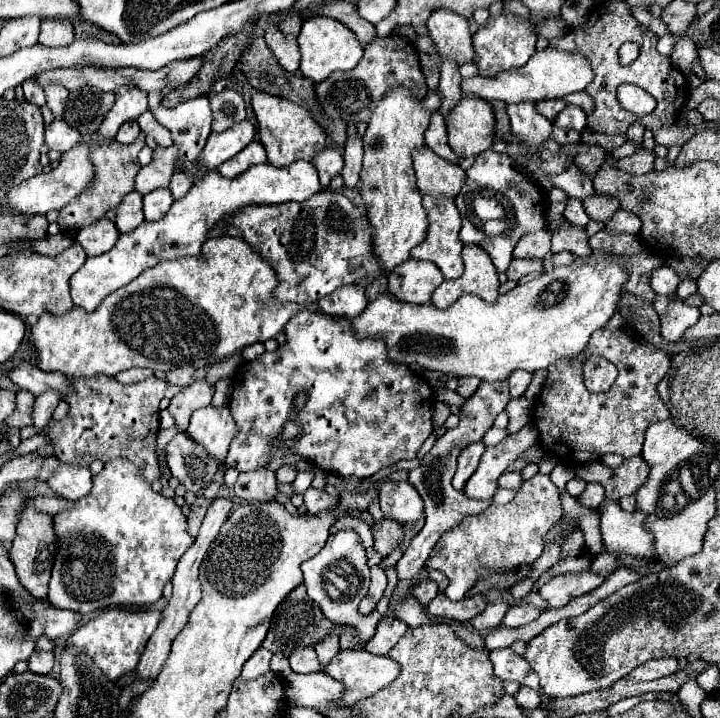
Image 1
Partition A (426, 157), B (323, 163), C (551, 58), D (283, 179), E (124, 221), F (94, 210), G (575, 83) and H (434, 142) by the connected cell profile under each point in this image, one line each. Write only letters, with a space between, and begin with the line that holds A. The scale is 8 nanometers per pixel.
A
B
C G
D
E
F
H

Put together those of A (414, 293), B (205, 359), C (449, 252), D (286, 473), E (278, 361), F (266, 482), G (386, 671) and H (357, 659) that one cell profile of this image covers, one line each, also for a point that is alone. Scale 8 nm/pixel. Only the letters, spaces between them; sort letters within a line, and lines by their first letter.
A
B
C
D
E
F
G H

